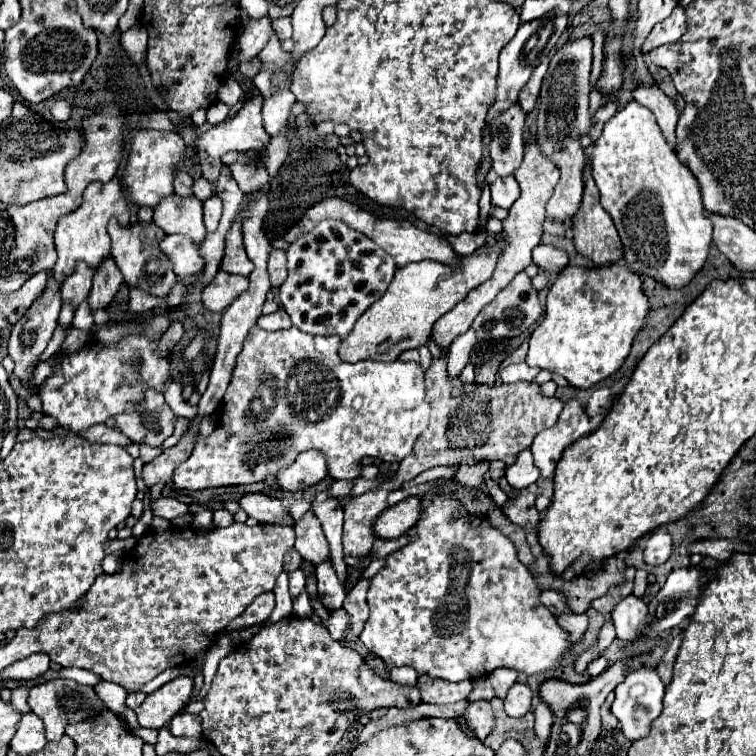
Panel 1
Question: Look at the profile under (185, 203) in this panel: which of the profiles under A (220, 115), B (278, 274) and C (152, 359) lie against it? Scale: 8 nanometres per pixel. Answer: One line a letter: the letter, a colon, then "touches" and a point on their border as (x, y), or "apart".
A: apart
B: apart
C: apart

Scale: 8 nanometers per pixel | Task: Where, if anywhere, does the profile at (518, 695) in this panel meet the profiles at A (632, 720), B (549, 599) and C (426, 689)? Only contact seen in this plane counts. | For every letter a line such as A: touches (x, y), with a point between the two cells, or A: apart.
A: apart
B: apart
C: apart

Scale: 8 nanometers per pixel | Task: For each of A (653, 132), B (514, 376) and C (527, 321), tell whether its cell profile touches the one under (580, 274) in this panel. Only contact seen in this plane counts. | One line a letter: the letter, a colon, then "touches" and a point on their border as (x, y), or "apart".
A: touches (632, 270)
B: touches (532, 366)
C: touches (538, 320)

